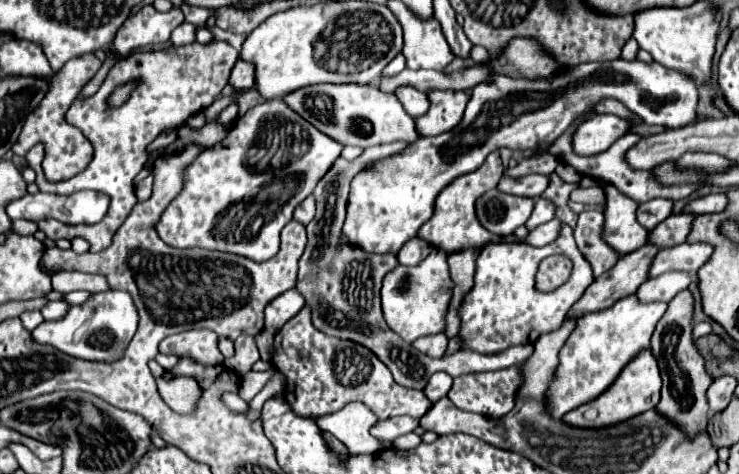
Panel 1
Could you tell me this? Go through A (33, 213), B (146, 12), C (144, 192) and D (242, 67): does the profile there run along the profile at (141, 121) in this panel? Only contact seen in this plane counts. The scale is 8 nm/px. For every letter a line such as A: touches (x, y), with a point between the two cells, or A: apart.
A: touches (70, 194)
B: touches (136, 50)
C: touches (134, 192)
D: touches (231, 69)

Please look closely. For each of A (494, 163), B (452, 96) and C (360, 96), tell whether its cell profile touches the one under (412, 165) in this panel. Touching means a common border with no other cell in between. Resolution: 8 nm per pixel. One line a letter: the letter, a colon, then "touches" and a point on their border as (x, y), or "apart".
A: touches (448, 184)
B: touches (457, 125)
C: touches (413, 142)

